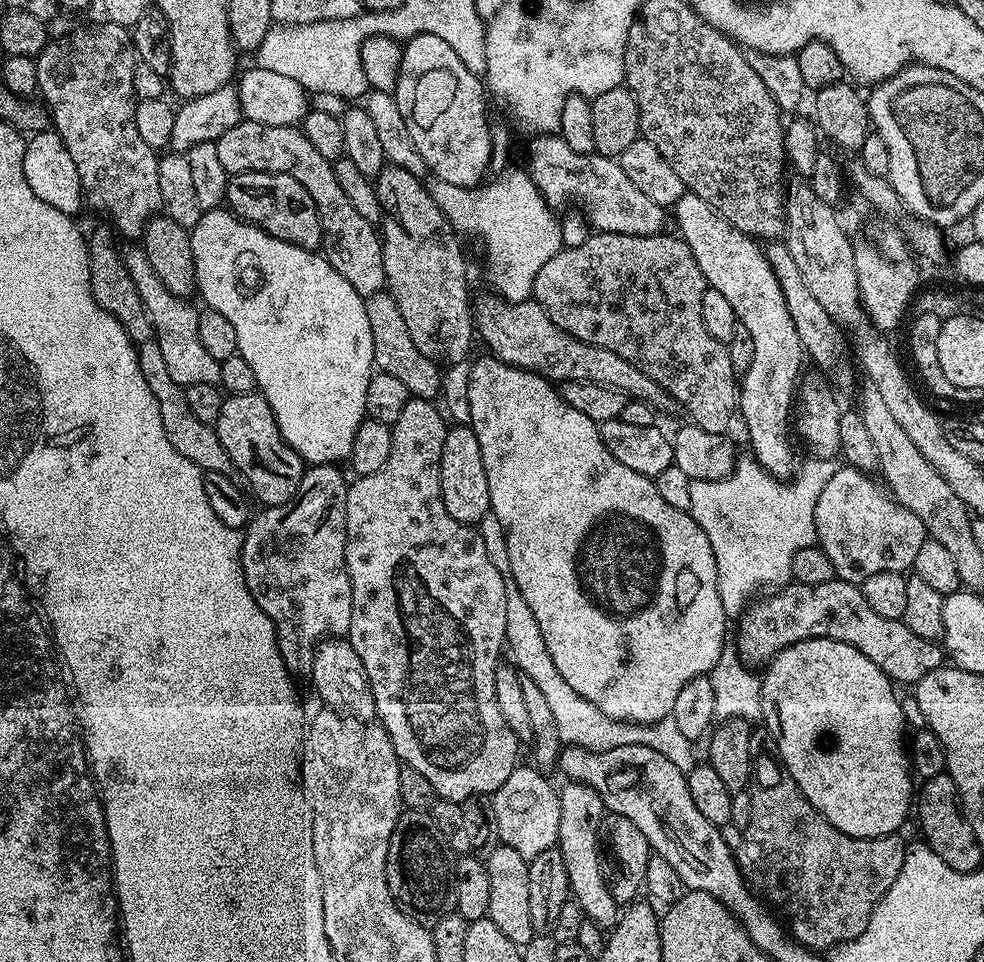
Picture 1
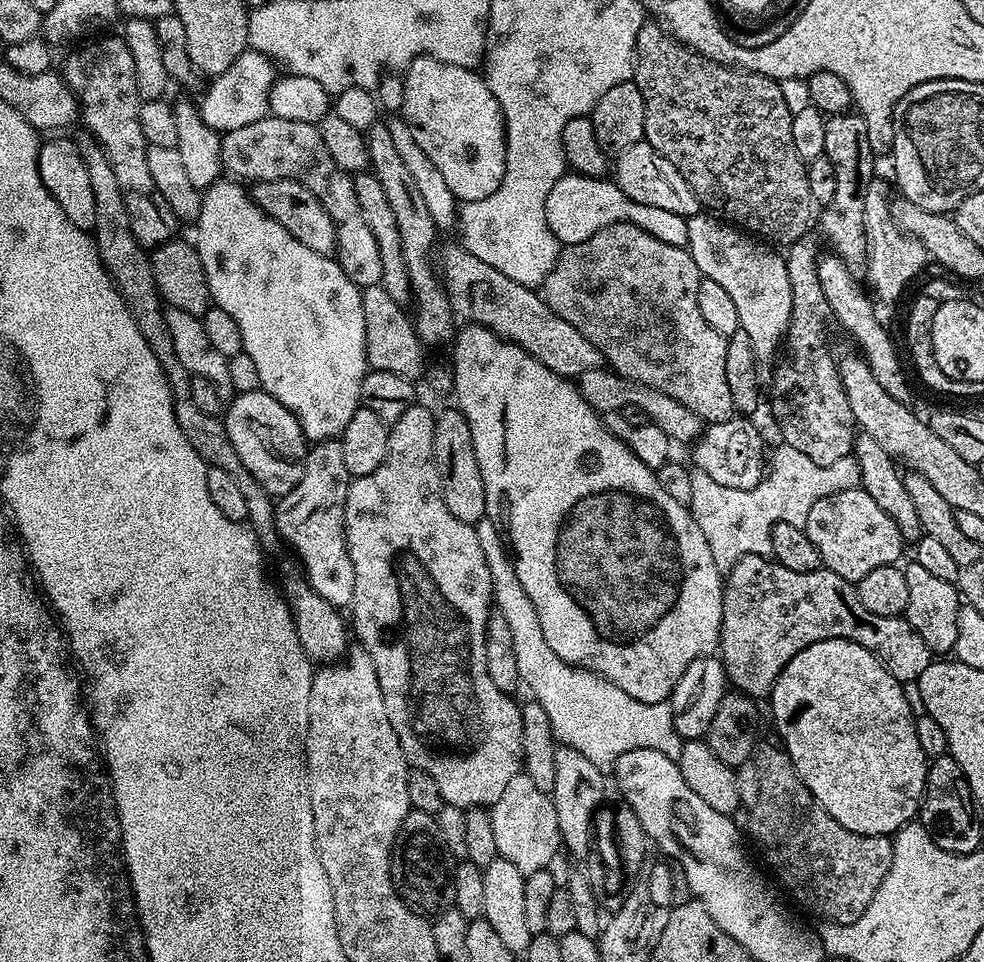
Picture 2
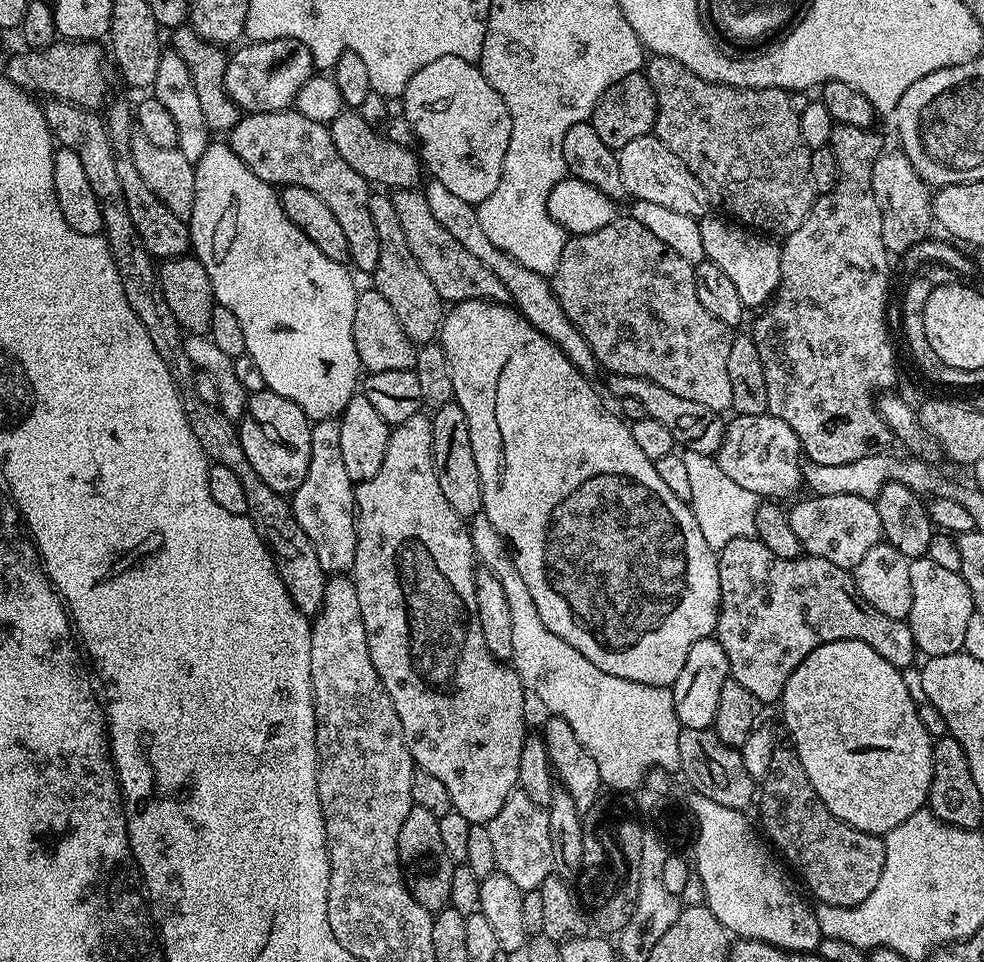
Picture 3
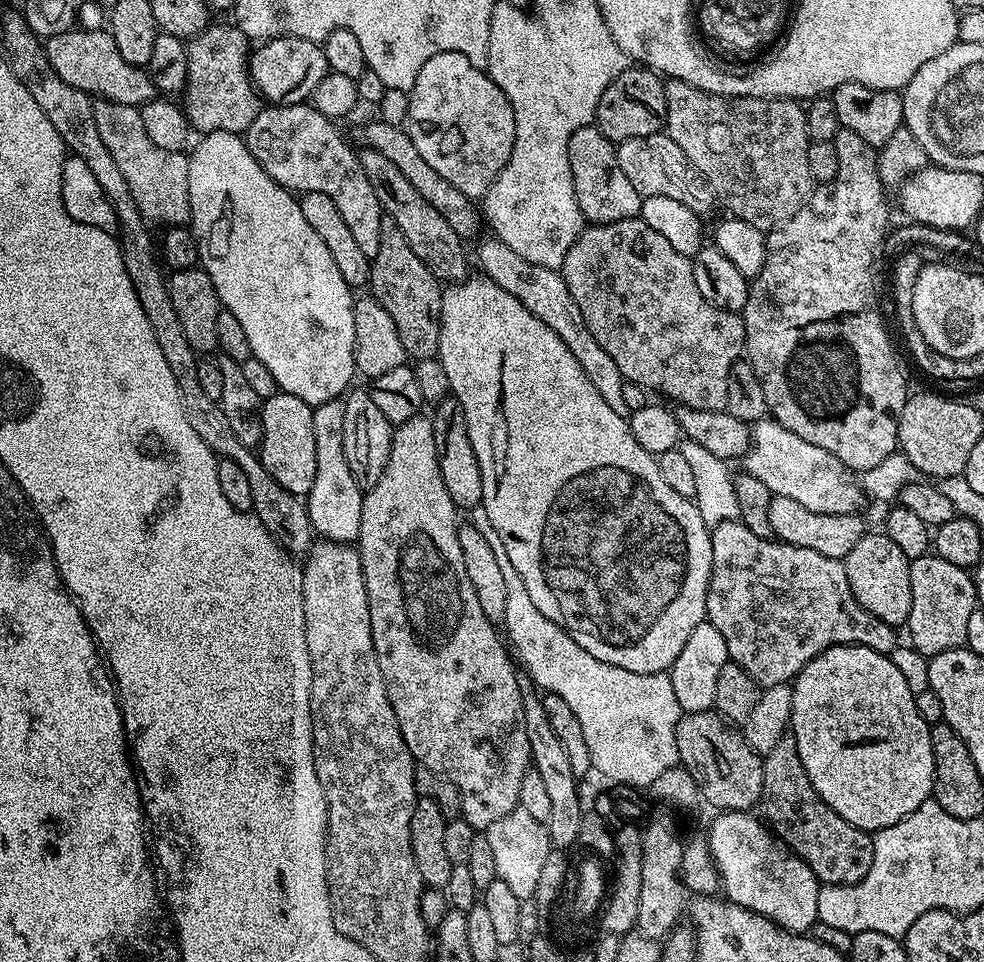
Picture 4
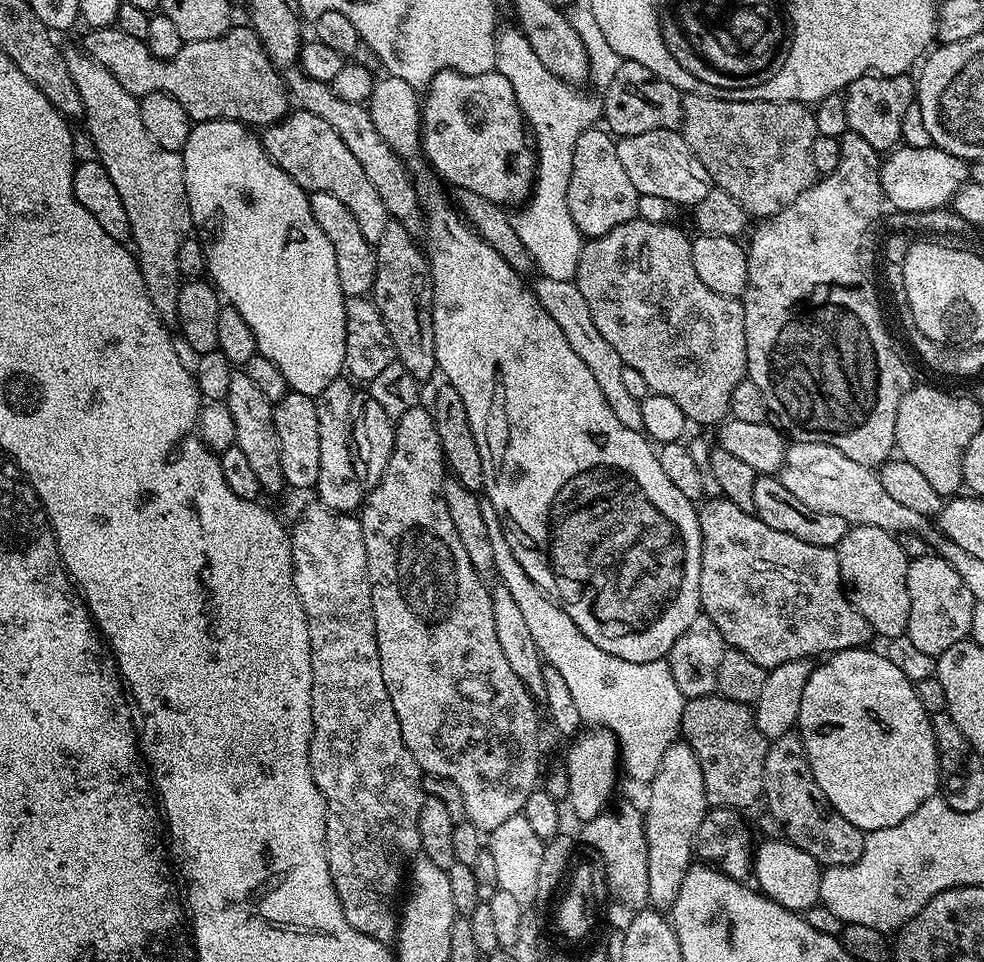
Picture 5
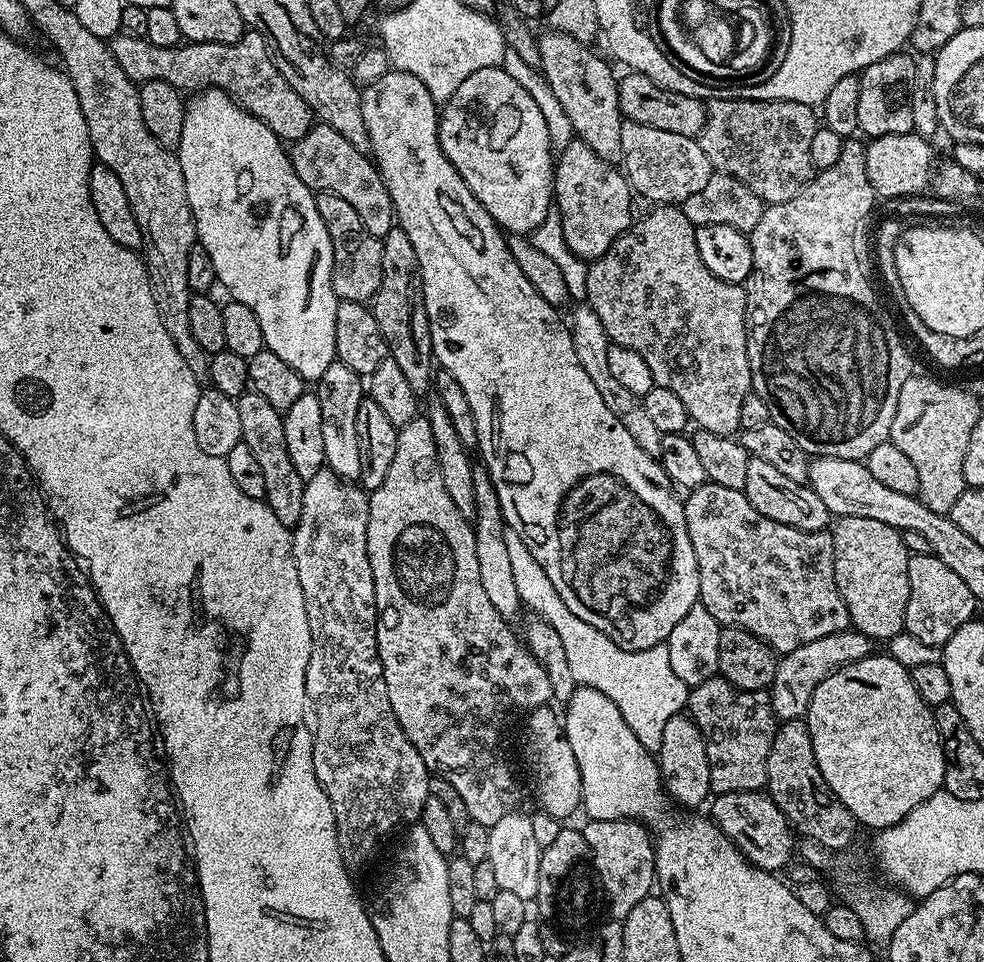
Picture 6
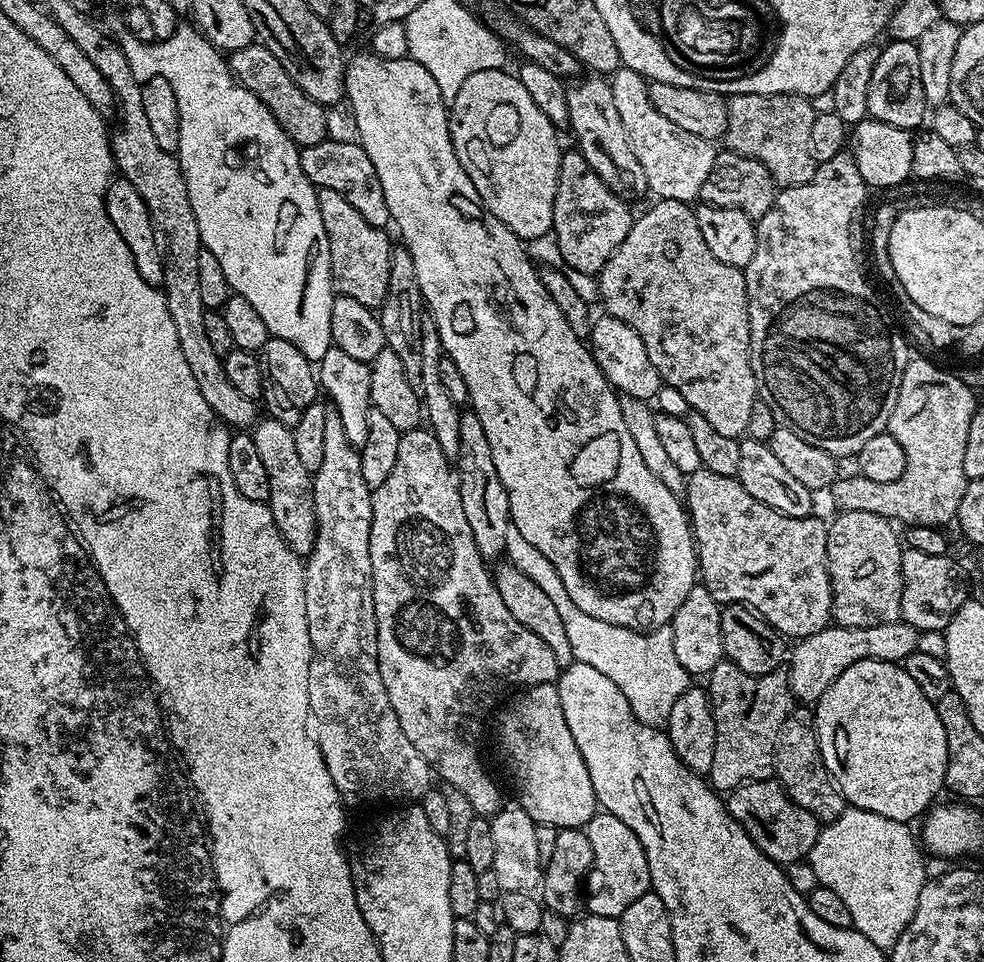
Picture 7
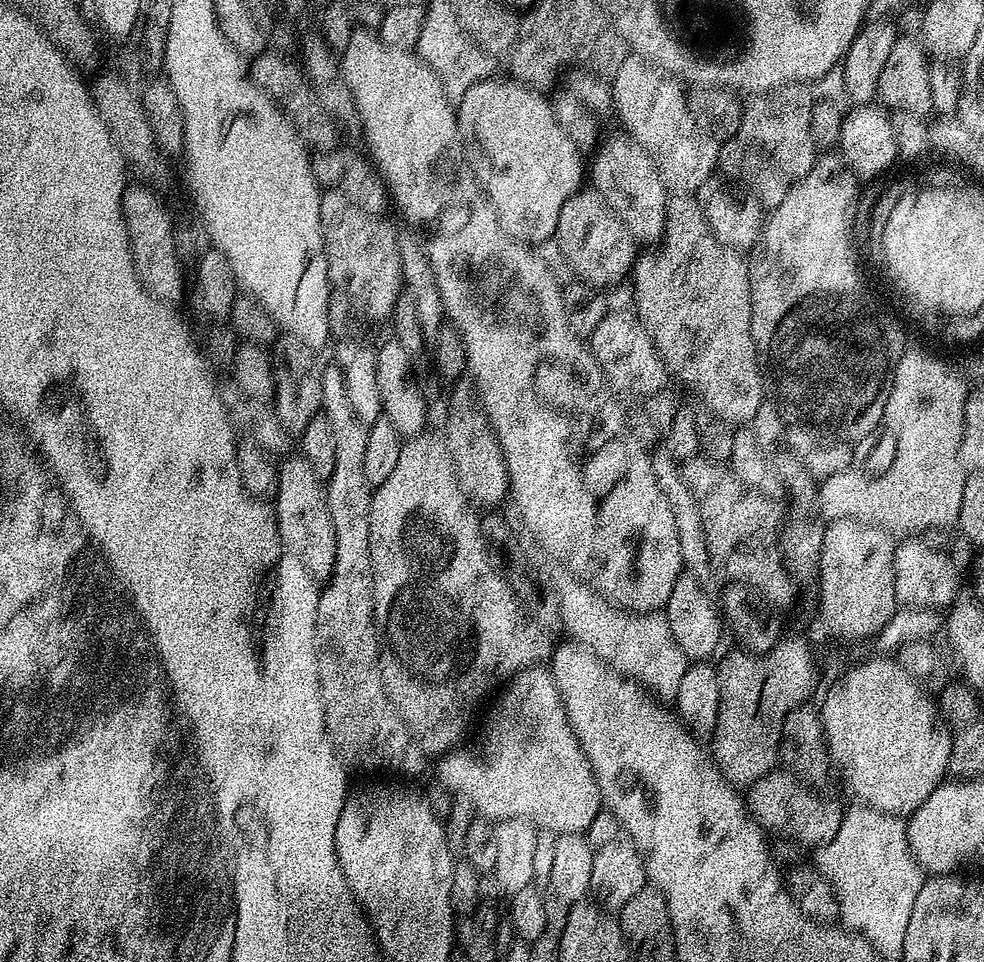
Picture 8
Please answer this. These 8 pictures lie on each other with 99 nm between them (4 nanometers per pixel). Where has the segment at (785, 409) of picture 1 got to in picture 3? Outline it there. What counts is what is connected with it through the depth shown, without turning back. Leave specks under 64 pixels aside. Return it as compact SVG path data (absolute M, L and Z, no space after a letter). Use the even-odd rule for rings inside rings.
M709 214L699 217L705 257L714 261L730 277L730 282L734 282L745 309L759 309L775 297L776 287L780 284L780 249L775 243L771 244L771 239L720 216Z

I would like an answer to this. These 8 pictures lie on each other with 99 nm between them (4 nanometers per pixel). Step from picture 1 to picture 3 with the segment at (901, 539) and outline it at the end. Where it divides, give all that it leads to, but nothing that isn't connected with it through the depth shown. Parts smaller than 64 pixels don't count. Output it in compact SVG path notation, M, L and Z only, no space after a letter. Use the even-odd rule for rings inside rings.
M830 494L829 496L809 495L809 500L800 500L793 508L787 509L788 521L791 529L798 537L801 549L809 556L821 556L826 562L834 562L834 566L855 570L858 562L870 546L881 543L880 523L878 522L878 510L873 501L866 498L858 498L854 494Z

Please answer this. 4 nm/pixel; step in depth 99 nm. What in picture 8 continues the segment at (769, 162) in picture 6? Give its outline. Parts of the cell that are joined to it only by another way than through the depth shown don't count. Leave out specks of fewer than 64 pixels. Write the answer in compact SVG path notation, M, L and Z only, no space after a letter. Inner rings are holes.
M807 83L783 84L769 92L753 92L744 100L739 135L772 157L789 181L801 180L814 166L818 149L810 134L814 95Z

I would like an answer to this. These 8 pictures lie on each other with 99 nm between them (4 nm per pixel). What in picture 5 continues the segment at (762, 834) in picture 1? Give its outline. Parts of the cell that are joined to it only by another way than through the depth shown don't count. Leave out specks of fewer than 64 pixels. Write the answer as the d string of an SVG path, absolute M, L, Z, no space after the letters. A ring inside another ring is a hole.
M795 731L782 734L768 745L762 800L768 803L769 814L780 823L783 839L798 846L798 850L806 850L820 865L846 866L862 854L865 833L854 826L854 822L846 822L846 818L834 810L826 794L822 794L822 786L814 782L806 746Z

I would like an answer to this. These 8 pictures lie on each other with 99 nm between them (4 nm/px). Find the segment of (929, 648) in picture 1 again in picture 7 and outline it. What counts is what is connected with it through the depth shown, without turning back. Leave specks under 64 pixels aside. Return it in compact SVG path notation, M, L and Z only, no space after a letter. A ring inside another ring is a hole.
M700 467L697 472L691 473L686 480L686 511L692 528L692 539L696 545L696 559L698 561L698 576L704 588L710 590L710 594L721 604L745 604L753 608L775 632L785 638L803 638L810 634L818 634L818 630L829 627L832 620L832 587L828 581L828 555L826 554L826 542L828 541L828 524L820 521L816 514L806 518L790 518L762 502L758 498L746 494L746 490L740 485L735 476L726 474L714 474L714 470L706 470Z

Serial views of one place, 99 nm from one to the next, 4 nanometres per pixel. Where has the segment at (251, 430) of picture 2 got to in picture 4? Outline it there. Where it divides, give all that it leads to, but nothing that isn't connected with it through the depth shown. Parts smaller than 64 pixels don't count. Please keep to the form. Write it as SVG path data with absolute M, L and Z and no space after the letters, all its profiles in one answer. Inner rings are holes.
M277 391L270 399L263 401L258 413L262 434L258 445L258 455L262 466L290 494L307 497L310 486L314 486L314 474L318 474L318 461L314 447L313 405L294 398L294 394Z

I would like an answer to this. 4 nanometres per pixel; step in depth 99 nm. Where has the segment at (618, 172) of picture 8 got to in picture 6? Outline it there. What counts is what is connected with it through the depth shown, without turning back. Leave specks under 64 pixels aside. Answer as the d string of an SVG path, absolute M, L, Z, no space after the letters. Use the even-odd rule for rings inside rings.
M544 30L539 33L536 45L541 55L539 71L550 90L554 90L554 98L562 102L573 133L586 142L594 154L609 162L615 161L620 155L624 125L618 106L617 73L612 73L611 66L595 52L595 47L570 38L570 34Z

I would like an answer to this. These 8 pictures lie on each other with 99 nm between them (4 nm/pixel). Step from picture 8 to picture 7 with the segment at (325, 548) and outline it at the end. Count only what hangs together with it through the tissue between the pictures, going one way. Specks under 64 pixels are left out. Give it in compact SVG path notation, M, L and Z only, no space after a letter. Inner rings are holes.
M260 418L252 425L250 431L254 438L254 447L258 450L258 455L262 457L262 462L266 465L266 474L270 477L270 498L266 502L268 509L274 514L274 522L284 535L284 540L290 546L290 550L294 550L297 556L306 558L316 546L316 510L312 497L313 473L308 472L305 464L298 458L291 428L271 418Z

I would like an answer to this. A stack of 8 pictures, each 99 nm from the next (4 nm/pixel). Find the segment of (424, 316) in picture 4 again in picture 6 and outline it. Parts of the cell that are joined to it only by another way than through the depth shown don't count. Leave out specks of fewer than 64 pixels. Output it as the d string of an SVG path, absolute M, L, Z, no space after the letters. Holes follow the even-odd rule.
M393 226L390 234L383 237L382 286L378 286L372 295L370 307L378 322L378 330L382 330L382 338L386 338L390 359L398 362L416 397L427 397L434 388L434 357L422 290L422 270L418 266L418 254L414 254L414 246L410 238L406 238L406 230L398 226Z

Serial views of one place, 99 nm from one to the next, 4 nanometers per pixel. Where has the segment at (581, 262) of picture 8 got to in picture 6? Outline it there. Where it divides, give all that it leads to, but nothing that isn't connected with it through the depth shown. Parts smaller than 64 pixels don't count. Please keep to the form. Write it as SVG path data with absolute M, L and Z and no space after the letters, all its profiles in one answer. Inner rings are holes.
M578 138L559 149L555 157L552 194L555 211L562 222L562 238L566 238L568 249L582 261L591 262L604 256L634 223L634 193L627 176L615 163L594 154L594 150Z

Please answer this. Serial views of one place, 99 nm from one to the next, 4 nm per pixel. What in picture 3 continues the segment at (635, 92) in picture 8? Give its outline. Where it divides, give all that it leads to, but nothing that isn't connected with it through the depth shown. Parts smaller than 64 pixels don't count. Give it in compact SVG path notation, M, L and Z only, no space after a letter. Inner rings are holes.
M655 134L626 142L626 146L618 149L618 155L624 191L633 201L656 202L679 214L695 218L709 215L710 201L702 182L698 182L698 178L682 162L682 158L674 154L674 150L670 150L670 146L663 144Z

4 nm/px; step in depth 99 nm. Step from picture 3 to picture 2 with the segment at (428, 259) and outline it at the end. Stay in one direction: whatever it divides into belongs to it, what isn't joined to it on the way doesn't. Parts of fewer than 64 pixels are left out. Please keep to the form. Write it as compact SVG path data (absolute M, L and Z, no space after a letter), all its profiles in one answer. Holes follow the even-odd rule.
M453 242L449 248L441 250L440 262L438 258L438 276L442 281L442 287L448 296L453 313L461 321L464 319L464 322L480 324L483 328L488 328L495 336L501 336L509 344L517 344L519 348L526 350L534 358L538 358L538 362L542 362L542 366L554 370L554 374L578 378L582 374L586 374L586 370L594 370L604 364L604 356L598 350L598 346L594 346L594 342L590 342L590 338L578 334L578 330L574 330L574 326L570 326L570 322L558 318L558 314L554 314L554 310L550 310L550 306L536 288L527 288L525 284L519 284L506 278L506 274L502 274L502 270L494 270L494 266L482 262L482 258L474 258L474 254L467 252L459 243Z

